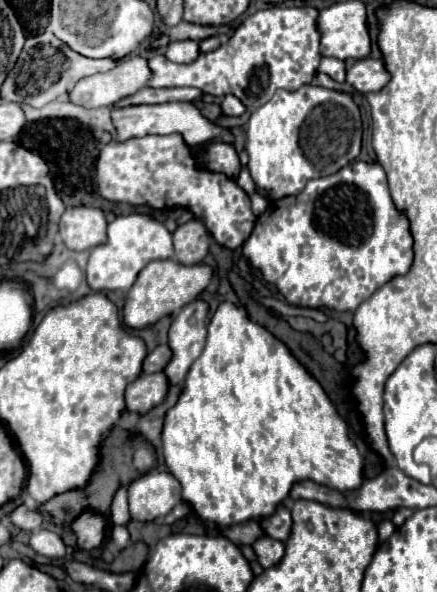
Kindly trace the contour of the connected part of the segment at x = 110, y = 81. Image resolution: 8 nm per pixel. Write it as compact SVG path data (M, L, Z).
M133 54L129 60L117 64L117 68L109 72L79 80L71 90L71 102L85 108L111 106L119 98L145 88L149 84L149 76L153 76L153 72L149 72L147 58Z

